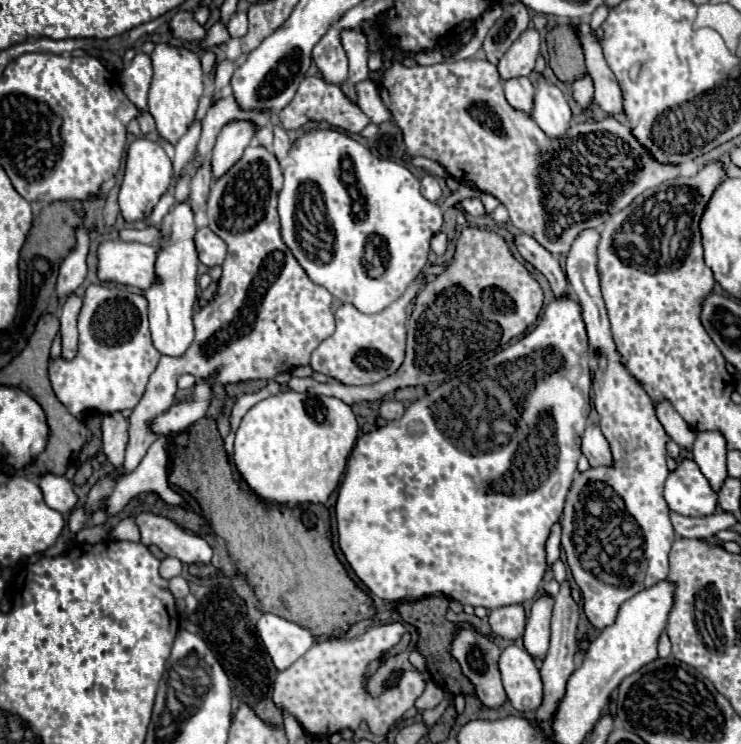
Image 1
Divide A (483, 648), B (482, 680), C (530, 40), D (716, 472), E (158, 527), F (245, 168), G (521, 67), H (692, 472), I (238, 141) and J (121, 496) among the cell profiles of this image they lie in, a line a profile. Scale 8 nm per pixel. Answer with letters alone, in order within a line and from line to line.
A B
C G
D
E
F
H
I
J

